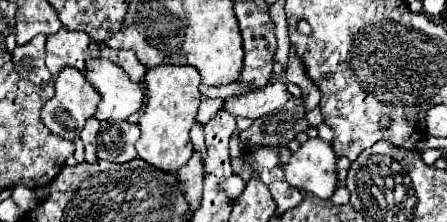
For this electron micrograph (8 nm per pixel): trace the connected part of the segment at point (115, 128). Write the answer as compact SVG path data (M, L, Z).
M104 122L98 132L98 158L108 162L130 162L136 158L136 140L140 128L128 122Z

